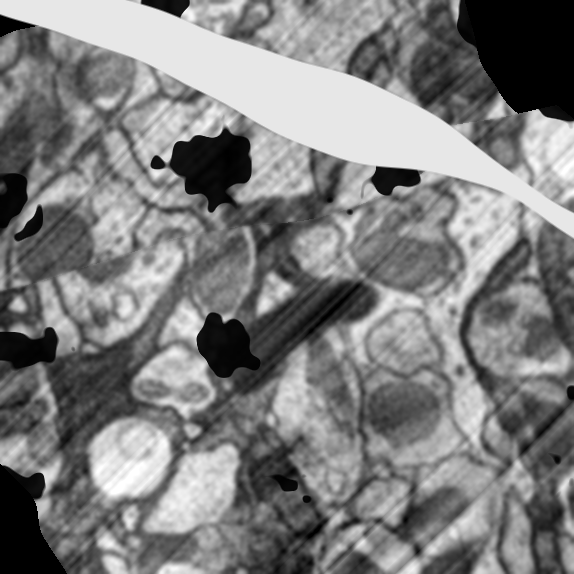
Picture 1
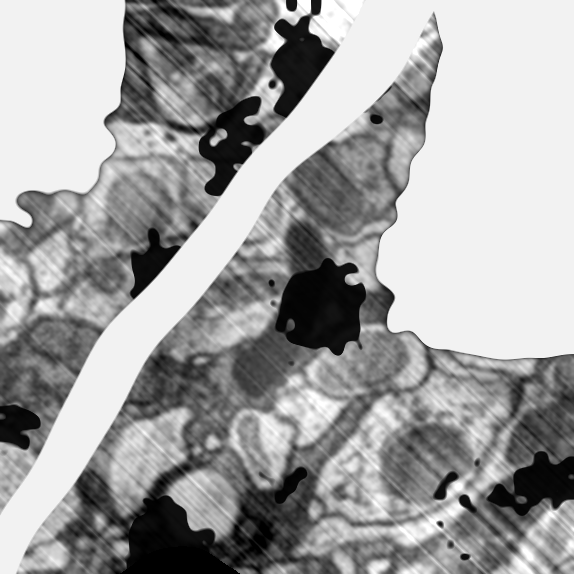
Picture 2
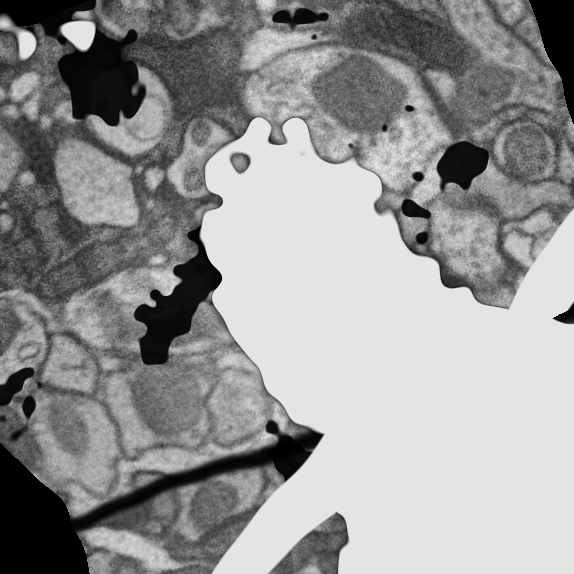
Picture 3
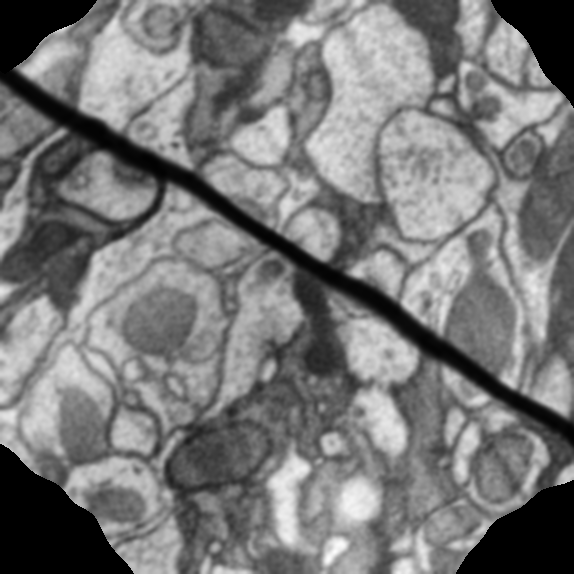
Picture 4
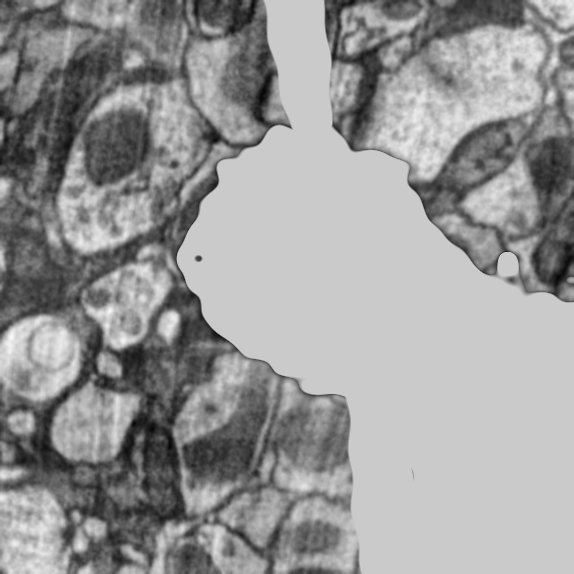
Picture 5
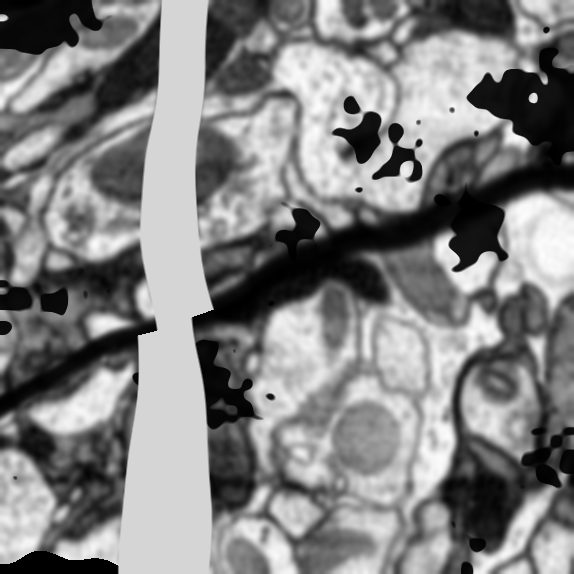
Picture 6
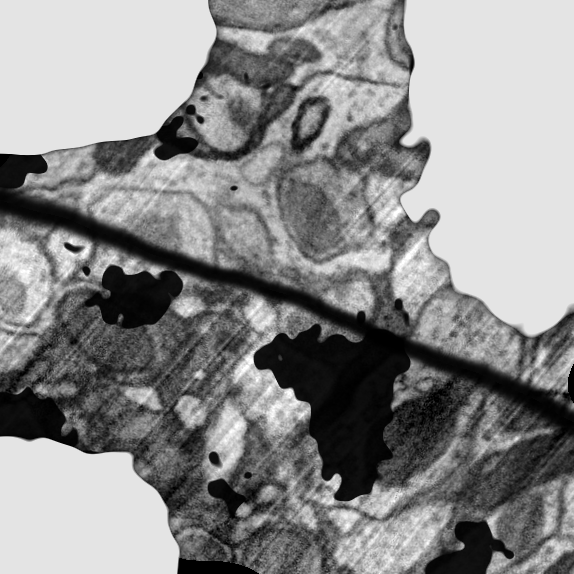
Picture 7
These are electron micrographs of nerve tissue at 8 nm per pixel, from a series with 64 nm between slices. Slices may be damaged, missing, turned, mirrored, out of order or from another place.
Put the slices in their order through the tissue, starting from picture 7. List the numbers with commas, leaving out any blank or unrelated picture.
7, 4, 6, 2, 1, 3, 5

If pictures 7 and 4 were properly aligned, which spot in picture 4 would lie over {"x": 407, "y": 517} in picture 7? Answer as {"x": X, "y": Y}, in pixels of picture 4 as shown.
{"x": 538, "y": 378}

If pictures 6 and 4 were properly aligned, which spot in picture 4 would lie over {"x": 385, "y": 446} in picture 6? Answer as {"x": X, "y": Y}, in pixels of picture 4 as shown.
{"x": 139, "y": 305}

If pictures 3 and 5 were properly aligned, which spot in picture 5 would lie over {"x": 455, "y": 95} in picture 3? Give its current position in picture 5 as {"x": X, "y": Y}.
{"x": 154, "y": 53}

